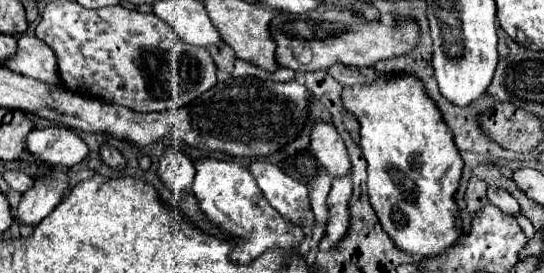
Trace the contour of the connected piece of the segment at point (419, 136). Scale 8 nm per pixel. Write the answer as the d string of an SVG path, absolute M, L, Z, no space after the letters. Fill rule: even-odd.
M388 75L388 83L384 81L376 81L374 85L364 85L364 87L346 87L344 93L342 93L342 99L344 99L344 105L346 109L360 121L360 149L368 161L368 195L370 195L370 205L374 207L380 223L382 223L382 229L390 235L390 239L394 239L394 245L400 249L400 251L406 251L410 255L420 255L420 257L432 257L432 255L442 255L446 253L462 235L464 235L464 227L462 223L458 221L458 205L456 205L456 191L458 191L458 185L460 185L460 179L462 179L462 159L460 159L460 153L452 141L452 131L448 129L448 125L444 123L440 111L436 109L434 101L430 101L430 97L426 95L422 83L418 79L414 79L412 75Z

